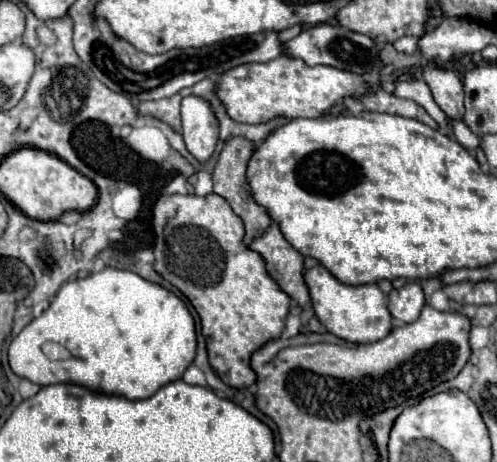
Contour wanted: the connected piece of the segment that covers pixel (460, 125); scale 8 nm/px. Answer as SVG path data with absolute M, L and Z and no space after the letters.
M448 118L448 124L452 126L452 134L454 138L468 150L474 150L478 144L480 144L480 138L470 132L470 128L466 128L466 124L462 120L454 120L454 118Z

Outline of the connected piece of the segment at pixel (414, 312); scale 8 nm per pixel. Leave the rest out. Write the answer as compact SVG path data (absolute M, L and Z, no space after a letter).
M408 282L400 290L390 292L390 314L402 322L414 322L424 306L424 292L416 282Z

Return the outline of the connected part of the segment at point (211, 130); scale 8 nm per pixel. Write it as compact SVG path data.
M194 94L182 100L182 136L198 162L212 156L218 142L218 118L208 100Z

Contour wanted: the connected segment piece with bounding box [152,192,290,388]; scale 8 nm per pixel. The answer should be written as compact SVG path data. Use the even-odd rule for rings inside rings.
M214 192L208 196L164 194L158 198L152 214L158 216L156 230L166 240L160 242L160 254L154 262L154 268L170 284L174 284L188 300L192 300L192 306L202 318L202 334L206 338L212 368L232 388L246 388L254 384L256 374L250 368L250 356L252 352L260 350L266 342L280 338L290 310L290 296L282 292L280 286L268 276L264 258L242 242L244 222L240 216L232 212L230 204L222 196Z

